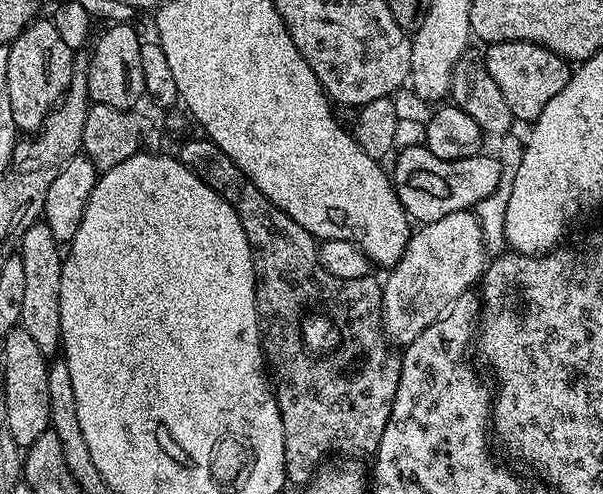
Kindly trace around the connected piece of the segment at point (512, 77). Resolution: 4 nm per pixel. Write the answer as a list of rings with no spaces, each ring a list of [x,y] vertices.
[[[494,42],[483,55],[490,77],[494,84],[498,84],[506,104],[510,104],[510,112],[517,123],[536,122],[538,116],[542,116],[542,108],[546,108],[546,104],[550,104],[550,100],[554,100],[572,79],[573,67],[568,59],[536,42]]]

